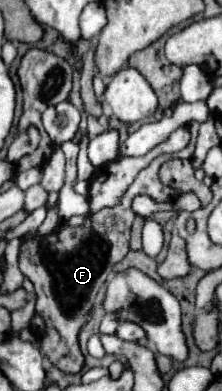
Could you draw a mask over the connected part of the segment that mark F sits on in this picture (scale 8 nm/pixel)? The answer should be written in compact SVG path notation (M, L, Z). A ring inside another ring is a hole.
M190 123L190 135L192 137L186 149L174 155L160 155L146 169L142 169L134 179L134 183L124 193L120 205L112 209L102 209L98 213L90 213L84 225L80 227L72 227L68 225L68 221L62 221L50 235L42 237L34 233L24 237L24 243L18 255L20 271L34 285L36 315L40 315L46 325L44 335L40 337L42 351L58 369L66 373L78 373L84 363L84 357L78 347L78 333L80 333L80 327L88 321L90 307L94 305L96 295L104 289L108 273L130 251L130 229L136 217L136 213L132 211L132 199L136 195L150 195L156 203L168 203L172 201L172 195L180 195L180 191L164 185L158 179L158 169L170 157L178 157L178 159L192 157L196 135L198 135L198 123Z

